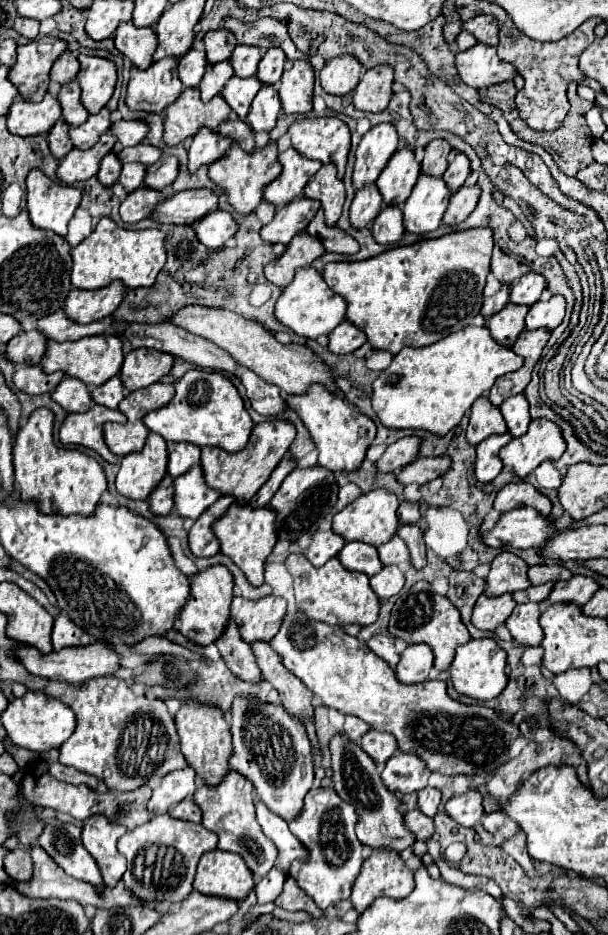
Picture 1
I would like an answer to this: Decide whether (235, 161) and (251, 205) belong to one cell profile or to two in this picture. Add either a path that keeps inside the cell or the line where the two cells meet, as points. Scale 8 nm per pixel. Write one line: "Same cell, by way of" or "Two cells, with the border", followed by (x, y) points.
Same cell, by way of (254, 181)

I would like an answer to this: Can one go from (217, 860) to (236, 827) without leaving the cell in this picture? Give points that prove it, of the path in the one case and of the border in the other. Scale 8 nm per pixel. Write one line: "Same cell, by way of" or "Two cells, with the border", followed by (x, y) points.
Two cells, with the border (218, 848), (220, 850), (223, 850), (224, 852), (239, 854), (245, 860), (247, 867), (252, 871), (252, 876), (255, 876), (257, 881)

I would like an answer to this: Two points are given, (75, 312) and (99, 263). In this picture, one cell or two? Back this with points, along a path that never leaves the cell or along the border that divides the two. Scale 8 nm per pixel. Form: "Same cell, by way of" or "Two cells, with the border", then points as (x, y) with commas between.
Two cells, with the border (72, 288), (88, 290), (100, 289), (106, 288), (106, 286), (110, 285), (113, 281), (121, 280), (124, 283), (124, 288), (128, 288), (129, 291)

